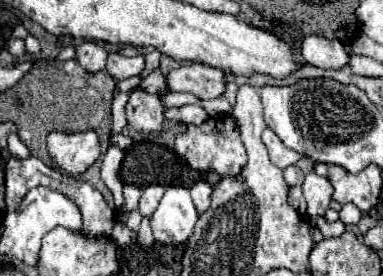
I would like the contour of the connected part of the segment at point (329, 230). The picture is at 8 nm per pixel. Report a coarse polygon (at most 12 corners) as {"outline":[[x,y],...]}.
{"outline":[[324,218],[310,224],[320,228],[324,238],[342,236],[342,220],[326,222]]}

